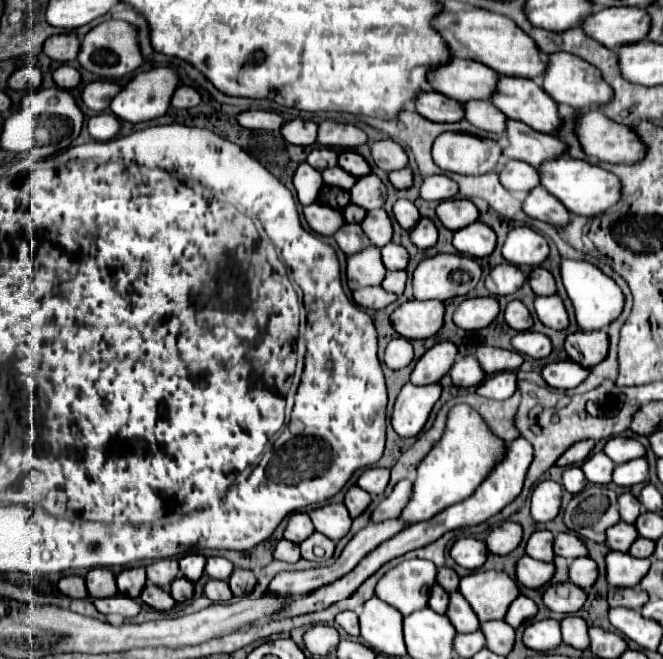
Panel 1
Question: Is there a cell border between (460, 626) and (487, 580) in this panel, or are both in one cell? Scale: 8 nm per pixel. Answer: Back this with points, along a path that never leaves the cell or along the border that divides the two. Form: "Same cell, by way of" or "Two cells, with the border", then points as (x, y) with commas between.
Two cells, with the border (458, 590), (461, 596), (469, 603), (469, 608), (472, 608), (473, 612), (476, 613), (477, 620), (481, 622)

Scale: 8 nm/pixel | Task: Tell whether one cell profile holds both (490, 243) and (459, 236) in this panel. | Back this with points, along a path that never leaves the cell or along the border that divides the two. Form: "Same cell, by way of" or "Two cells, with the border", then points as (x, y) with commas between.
Same cell, by way of (475, 240)

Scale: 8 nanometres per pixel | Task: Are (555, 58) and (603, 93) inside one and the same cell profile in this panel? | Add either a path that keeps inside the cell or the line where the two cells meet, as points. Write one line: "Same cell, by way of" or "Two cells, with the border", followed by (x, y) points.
Same cell, by way of (576, 84), (601, 96)

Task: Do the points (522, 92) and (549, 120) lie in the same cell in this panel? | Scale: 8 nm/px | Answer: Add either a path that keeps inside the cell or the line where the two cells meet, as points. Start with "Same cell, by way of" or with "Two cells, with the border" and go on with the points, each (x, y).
Same cell, by way of (522, 108)

